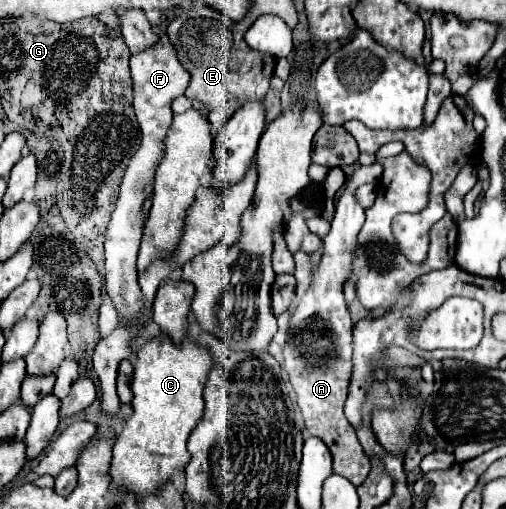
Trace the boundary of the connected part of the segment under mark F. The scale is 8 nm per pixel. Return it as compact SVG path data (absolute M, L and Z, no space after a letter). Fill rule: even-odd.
M163 36L153 48L131 56L131 76L133 76L133 108L141 128L141 146L131 158L125 176L121 180L121 190L117 198L117 206L111 214L111 222L105 234L105 292L109 294L119 322L137 320L141 314L141 288L137 282L137 250L143 234L143 190L153 182L157 162L161 162L161 154L165 150L165 134L171 126L173 112L171 102L181 96L189 84L189 74L185 74L183 66L177 60L175 48L169 44L169 38Z

